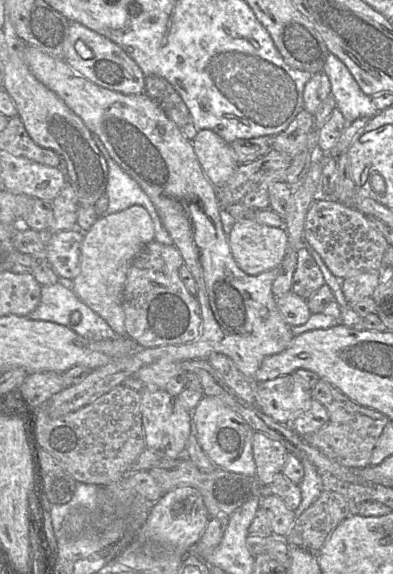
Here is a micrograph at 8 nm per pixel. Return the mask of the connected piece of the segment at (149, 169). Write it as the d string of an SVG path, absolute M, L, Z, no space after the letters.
M31 44L25 45L23 57L36 79L53 91L82 119L91 133L99 137L111 158L148 195L156 207L164 227L170 234L174 246L181 253L184 265L190 270L196 281L196 298L200 305L202 318L199 337L189 343L141 348L131 355L91 370L82 382L63 389L45 404L49 417L58 418L79 410L116 386L123 385L125 380L134 376L141 368L156 362L207 360L212 354L221 353L230 357L244 376L255 379L263 359L284 351L294 338L291 326L281 315L272 292L272 284L279 273L279 267L258 275L248 275L239 268L233 258L228 237L221 222L220 212L223 207L218 198L218 189L204 174L191 142L183 136L177 125L146 93L126 95L96 85L82 74L75 72L63 59L53 57Z

